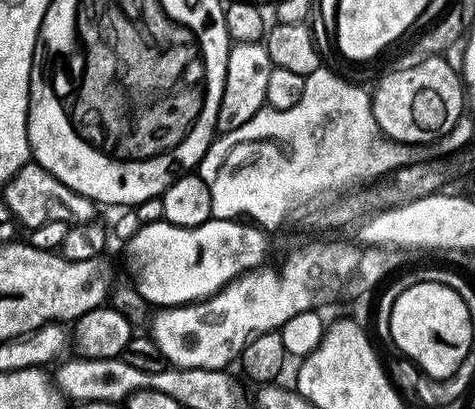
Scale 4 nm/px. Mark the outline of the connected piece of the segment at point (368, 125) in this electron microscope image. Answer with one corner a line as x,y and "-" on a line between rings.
321,65
305,76
305,93
301,101
289,109
262,107
245,125
232,131
216,134
197,173
209,189
213,200
211,218
247,220
263,229
275,229
279,219
291,211
295,204
302,204
316,192
329,194
349,192
360,185
382,179
399,167
409,166
421,159
420,148
410,143
397,143
394,139
381,138
373,109
365,102
365,91
355,83
342,79
327,65

